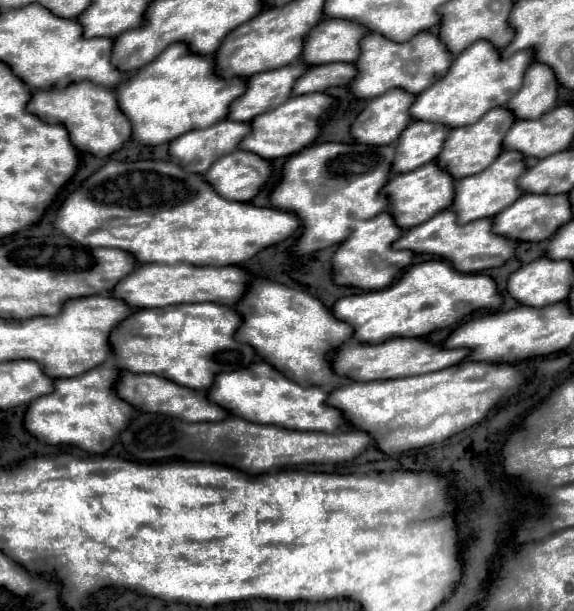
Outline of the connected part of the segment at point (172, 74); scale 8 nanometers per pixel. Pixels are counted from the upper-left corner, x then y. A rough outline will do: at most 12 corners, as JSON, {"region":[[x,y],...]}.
{"region":[[170,44],[114,88],[132,140],[224,120],[244,80]]}

